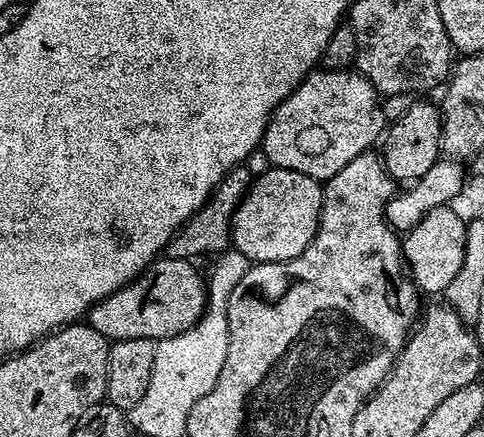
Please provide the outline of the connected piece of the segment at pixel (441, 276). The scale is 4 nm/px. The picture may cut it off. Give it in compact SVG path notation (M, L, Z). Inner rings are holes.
M445 205L427 211L421 222L402 238L402 258L407 273L415 282L417 290L425 295L443 295L450 280L458 276L458 268L462 268L468 222L458 211L452 209L451 205Z

